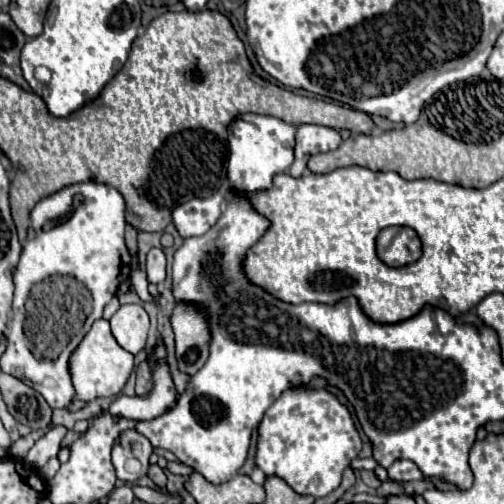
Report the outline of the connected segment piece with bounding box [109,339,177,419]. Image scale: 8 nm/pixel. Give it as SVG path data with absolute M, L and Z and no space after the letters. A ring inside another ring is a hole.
M157 339L157 345L147 361L153 373L151 391L145 395L119 395L109 407L113 415L123 415L129 419L153 419L169 409L177 399L177 391L167 365L167 349L161 339Z

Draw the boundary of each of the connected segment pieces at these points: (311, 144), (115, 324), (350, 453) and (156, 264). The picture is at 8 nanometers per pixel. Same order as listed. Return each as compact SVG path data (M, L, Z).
M299 125L297 127L297 145L295 145L295 161L289 169L291 177L299 177L305 171L305 155L333 151L341 145L339 131L323 125Z
M121 305L111 317L111 331L125 351L137 355L147 345L149 315L141 305Z
M307 385L283 393L265 413L259 425L257 465L265 475L279 475L301 495L325 497L339 483L343 469L359 455L361 439L351 413L327 391L311 391Z
M151 249L147 253L147 281L155 285L165 281L165 255L161 249Z

